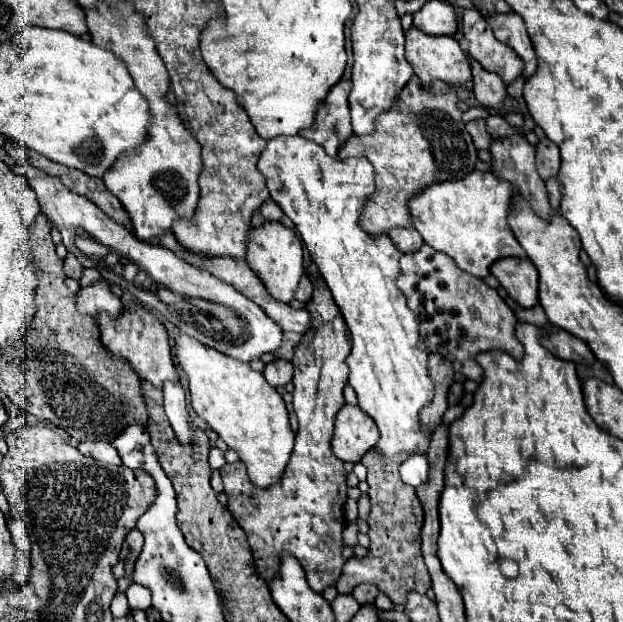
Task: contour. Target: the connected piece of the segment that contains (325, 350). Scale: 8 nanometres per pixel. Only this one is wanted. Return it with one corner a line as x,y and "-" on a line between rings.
324,282
314,286
314,296
306,304
306,310
312,316
312,330
308,334
304,334
304,338
298,344
292,358
292,364
294,364
294,378
292,378
294,392
292,392
292,396
294,396
294,412
298,416
300,428
296,434
296,446
294,446
292,458
290,458
280,482
276,482
268,488
254,486
248,478
248,470
246,470
244,462
240,462
240,460
234,464
224,464
220,468
220,474
224,480
226,494
228,494
228,510
238,520
240,528
246,532
248,544
252,548
256,574
270,584
278,576
280,554
290,552
302,564
310,588
314,592
322,594
328,586
336,584
336,580
340,578
342,568
346,564
346,558
342,554
342,550
344,550
342,532
346,528
344,502
348,500
348,496
346,496
346,490
348,490
346,470
344,470
344,462
334,456
330,442
332,442
332,428
334,428
336,414
344,406
342,388
348,382
348,372
350,372
346,366
346,356
350,352
350,332
346,330
346,322
338,310
338,306
334,304
332,294

